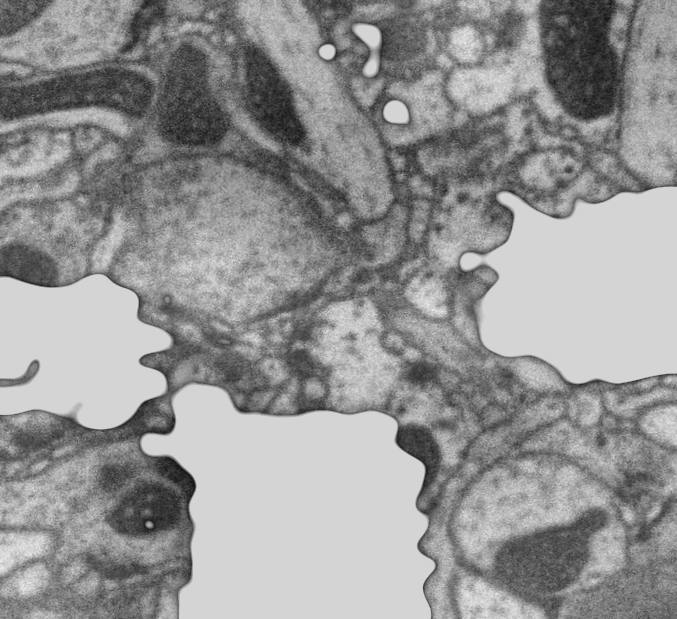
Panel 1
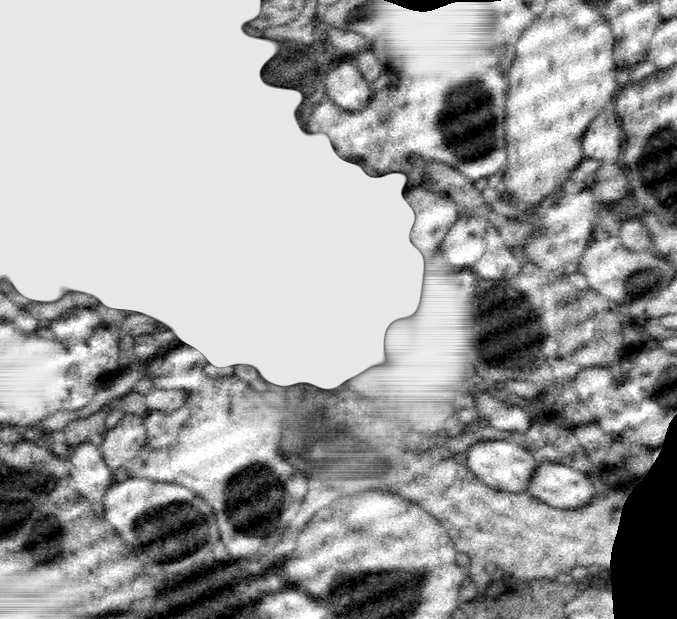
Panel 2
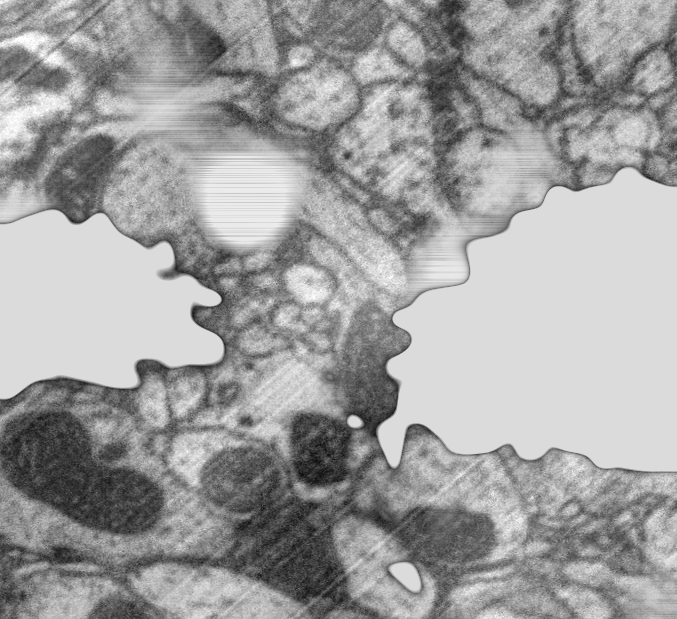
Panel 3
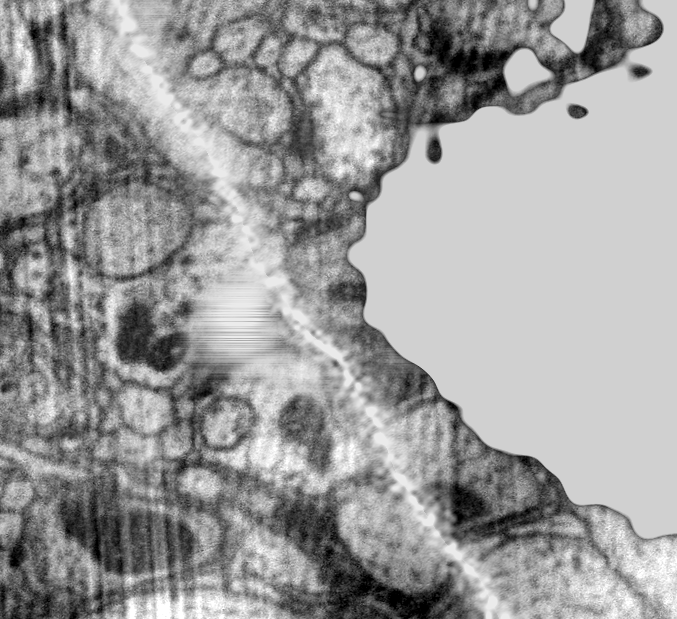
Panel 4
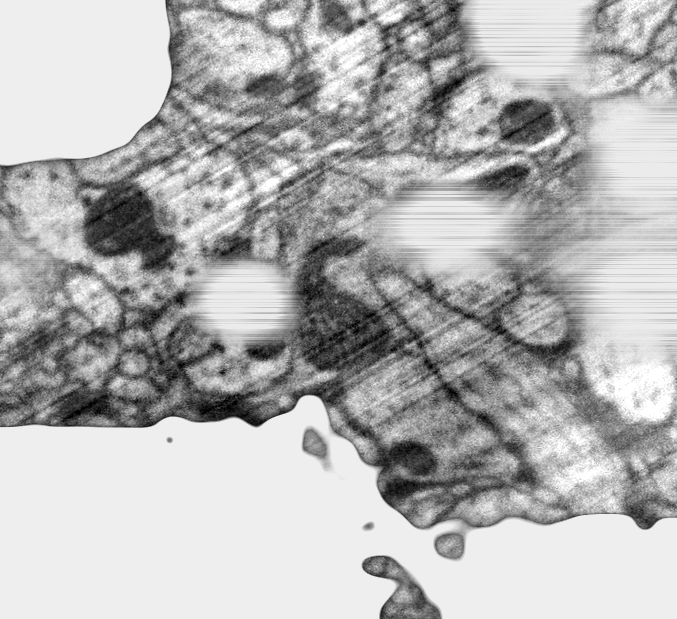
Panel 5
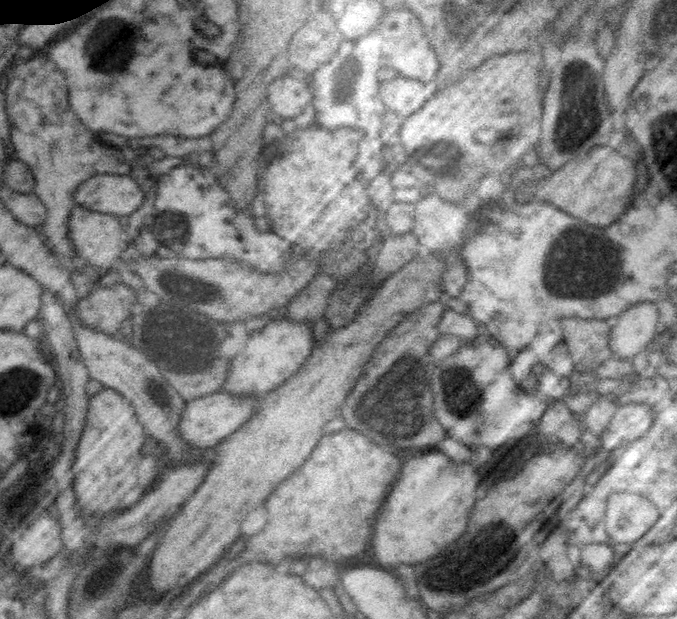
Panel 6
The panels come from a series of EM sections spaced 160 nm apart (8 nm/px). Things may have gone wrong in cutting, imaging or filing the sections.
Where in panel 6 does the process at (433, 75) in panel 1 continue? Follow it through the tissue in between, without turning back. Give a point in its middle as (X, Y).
(506, 94)

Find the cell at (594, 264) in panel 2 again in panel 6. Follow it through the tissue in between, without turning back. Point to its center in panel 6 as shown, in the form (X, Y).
(96, 237)

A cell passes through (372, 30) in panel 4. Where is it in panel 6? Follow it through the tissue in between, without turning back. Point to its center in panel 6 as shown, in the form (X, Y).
(288, 98)

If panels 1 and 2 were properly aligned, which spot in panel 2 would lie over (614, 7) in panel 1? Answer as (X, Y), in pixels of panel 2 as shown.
(499, 54)

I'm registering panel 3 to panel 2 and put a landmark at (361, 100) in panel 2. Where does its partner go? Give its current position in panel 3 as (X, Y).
(421, 39)

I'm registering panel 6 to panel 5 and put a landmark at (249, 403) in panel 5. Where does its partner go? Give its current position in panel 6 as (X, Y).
(488, 462)

